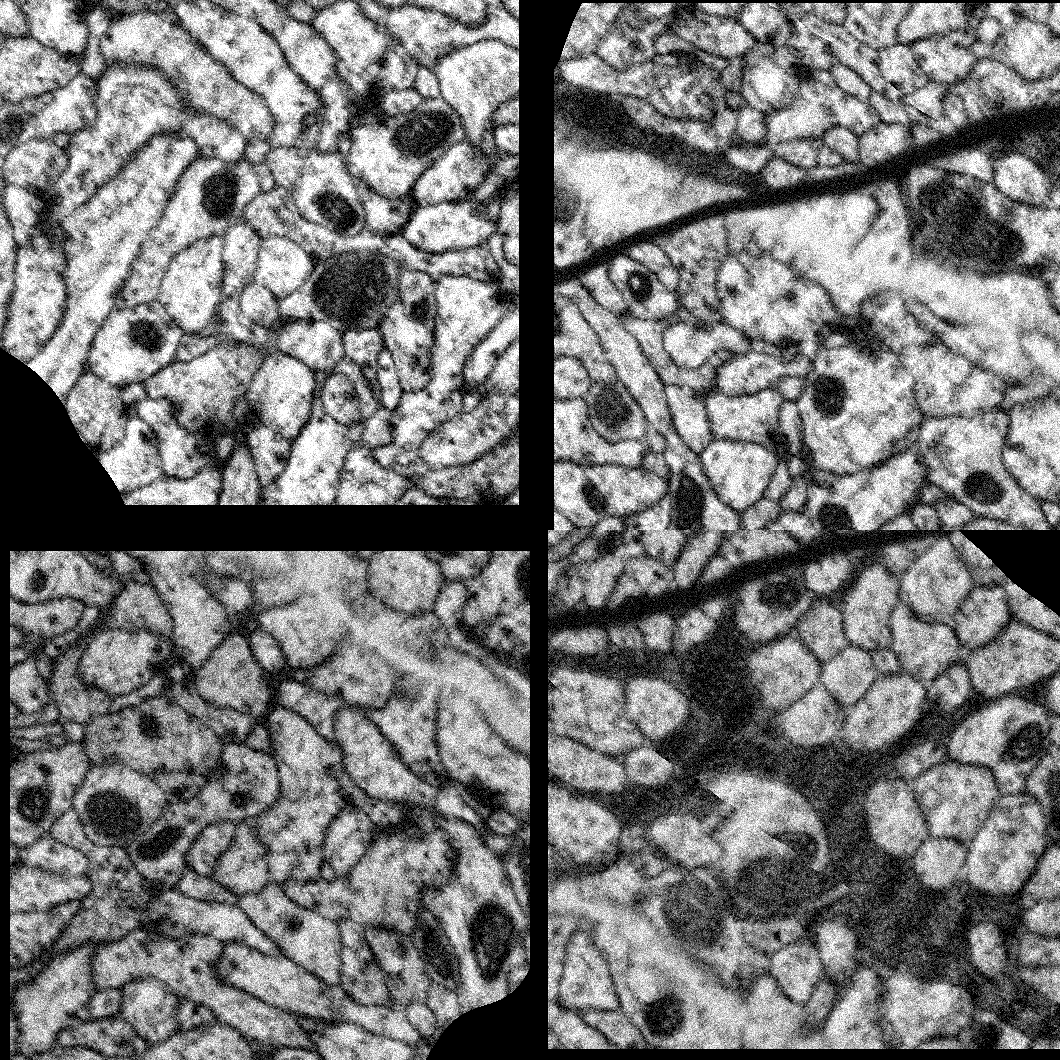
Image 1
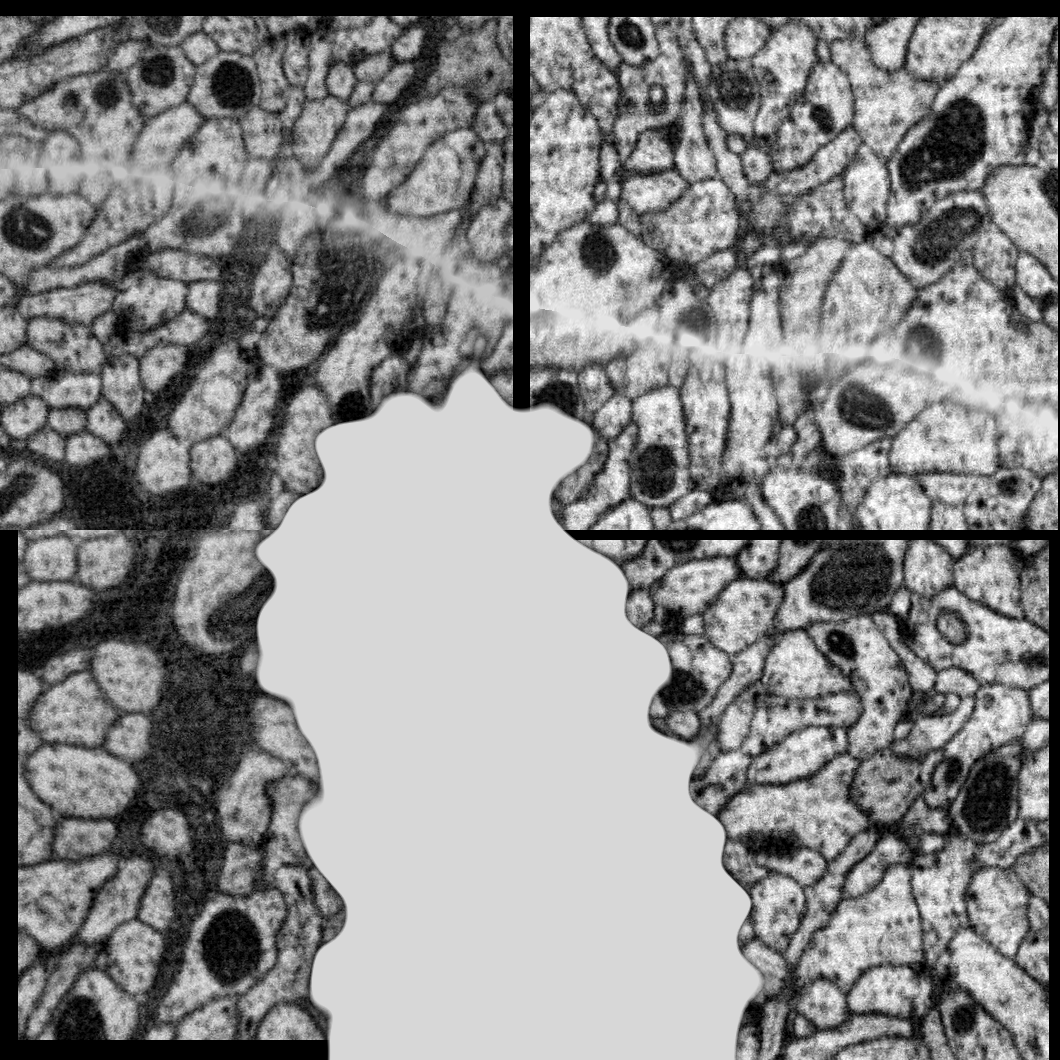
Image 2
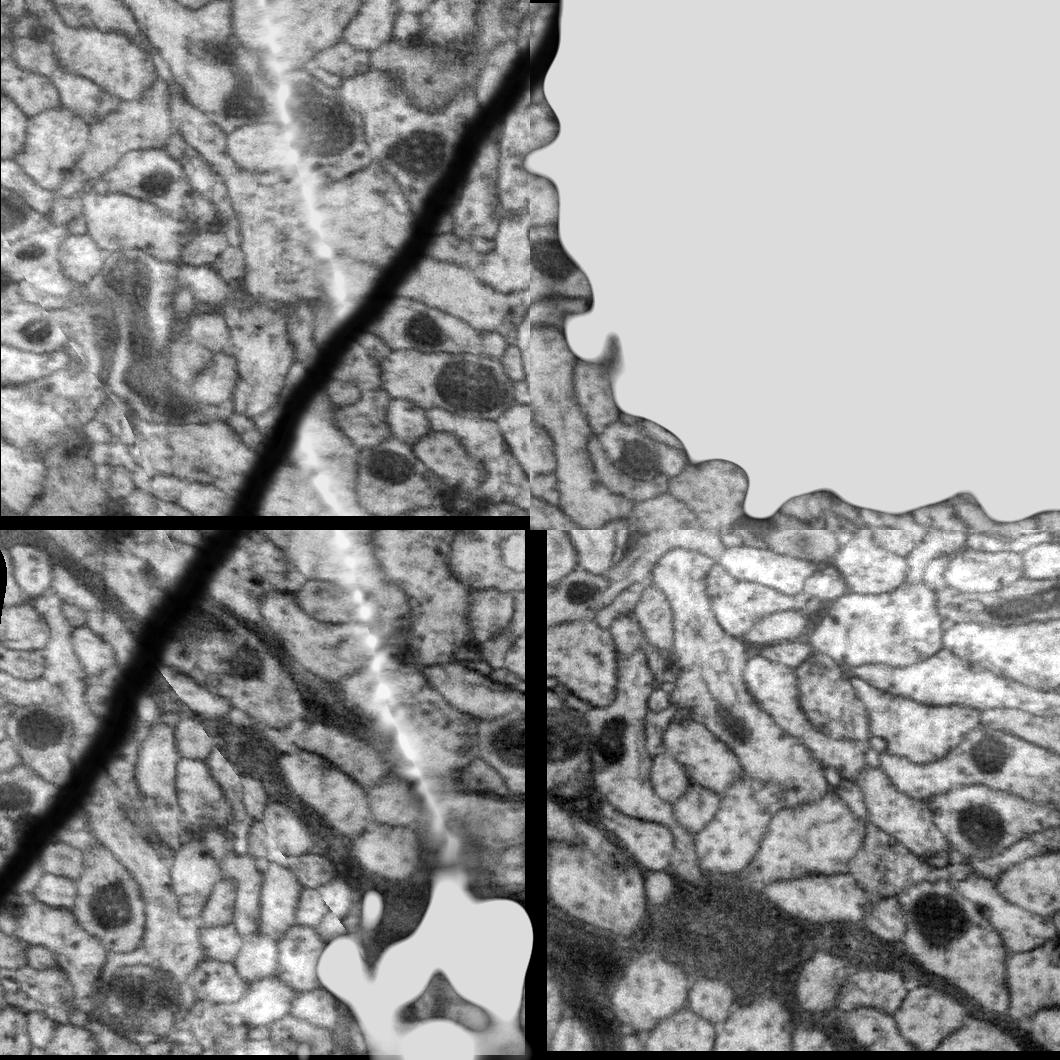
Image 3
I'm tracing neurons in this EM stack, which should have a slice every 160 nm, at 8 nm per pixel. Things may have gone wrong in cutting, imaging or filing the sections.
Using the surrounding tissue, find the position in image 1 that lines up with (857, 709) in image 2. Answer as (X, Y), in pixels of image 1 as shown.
(462, 371)

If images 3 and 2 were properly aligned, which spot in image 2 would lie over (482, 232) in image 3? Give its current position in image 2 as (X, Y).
(801, 466)

